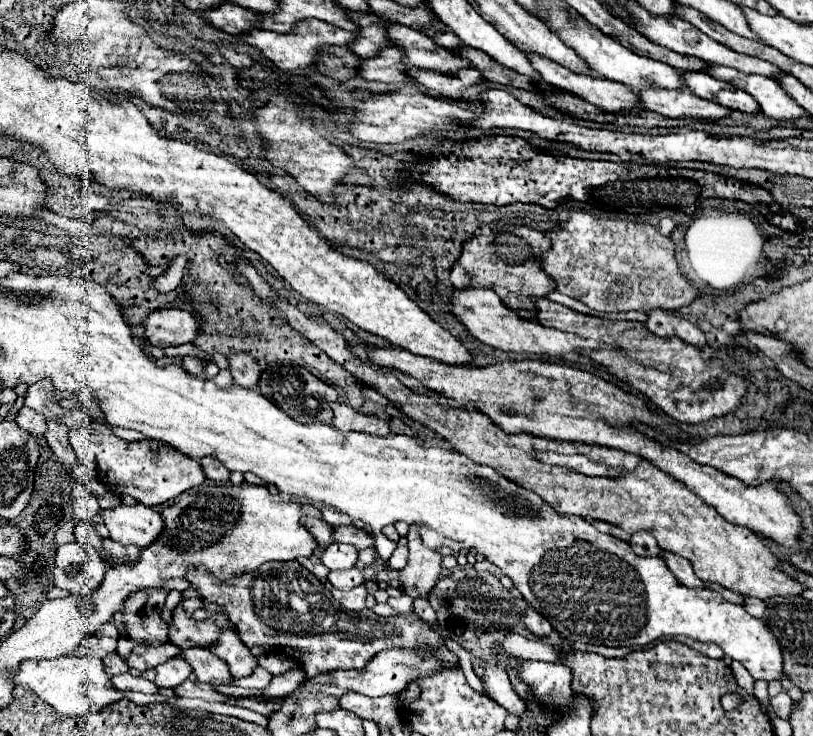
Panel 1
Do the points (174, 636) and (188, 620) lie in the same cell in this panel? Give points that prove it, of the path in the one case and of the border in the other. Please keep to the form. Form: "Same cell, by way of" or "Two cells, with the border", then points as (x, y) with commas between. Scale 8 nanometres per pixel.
Same cell, by way of (178, 636)

